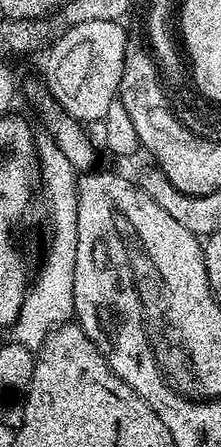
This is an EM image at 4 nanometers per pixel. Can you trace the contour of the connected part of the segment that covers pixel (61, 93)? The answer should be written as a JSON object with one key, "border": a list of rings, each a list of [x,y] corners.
{"border":[[[115,20],[82,22],[57,37],[47,54],[42,80],[61,109],[81,122],[103,121],[110,102],[118,99],[122,66],[130,56],[125,25]]]}

